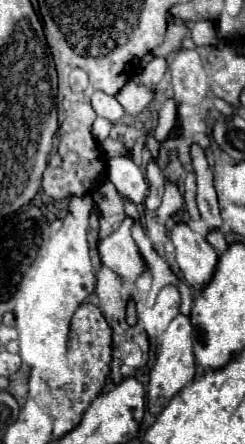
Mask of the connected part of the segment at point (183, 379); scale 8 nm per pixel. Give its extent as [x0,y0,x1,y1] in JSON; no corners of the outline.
[146,315,196,415]

